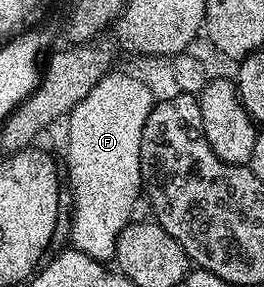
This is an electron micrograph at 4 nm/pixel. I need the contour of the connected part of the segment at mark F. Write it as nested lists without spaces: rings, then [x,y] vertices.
[[[126,79],[119,86],[101,86],[95,92],[95,99],[85,102],[73,120],[73,136],[71,139],[71,168],[73,168],[73,178],[75,178],[75,186],[77,186],[77,194],[72,198],[73,208],[71,208],[72,215],[72,232],[70,243],[77,251],[93,257],[101,263],[108,263],[116,257],[116,250],[118,244],[118,236],[125,229],[134,216],[133,210],[137,204],[138,198],[141,198],[143,192],[143,178],[141,170],[141,152],[142,152],[142,134],[143,128],[146,126],[147,118],[150,116],[150,110],[153,109],[155,99],[153,98],[149,88],[143,83],[139,83],[133,79]]]

